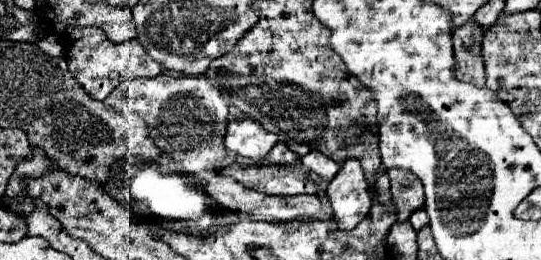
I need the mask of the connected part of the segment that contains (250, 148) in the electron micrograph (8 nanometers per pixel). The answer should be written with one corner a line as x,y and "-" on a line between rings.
250,118
230,120
224,136
226,150
232,150
250,160
262,160
276,142
278,142
278,136
274,136
272,132
266,132
258,122

